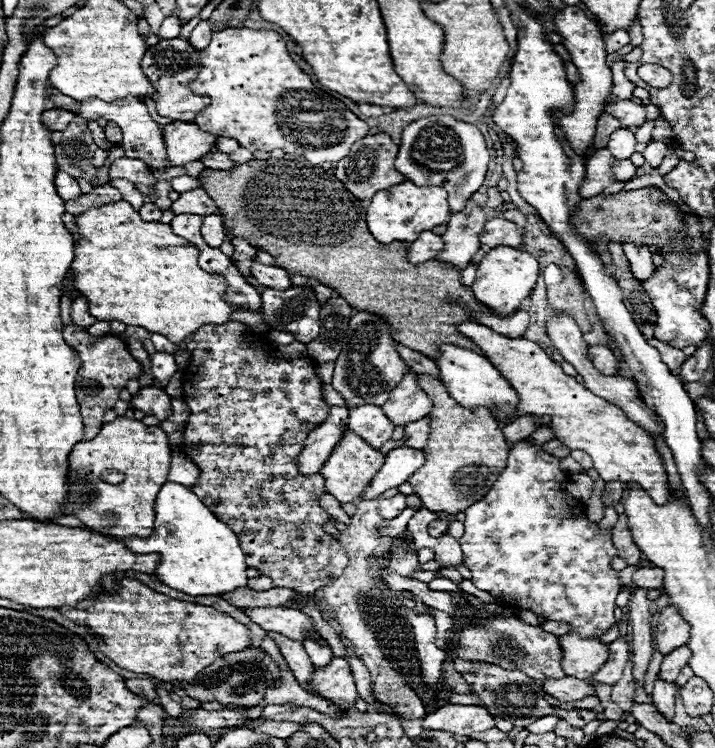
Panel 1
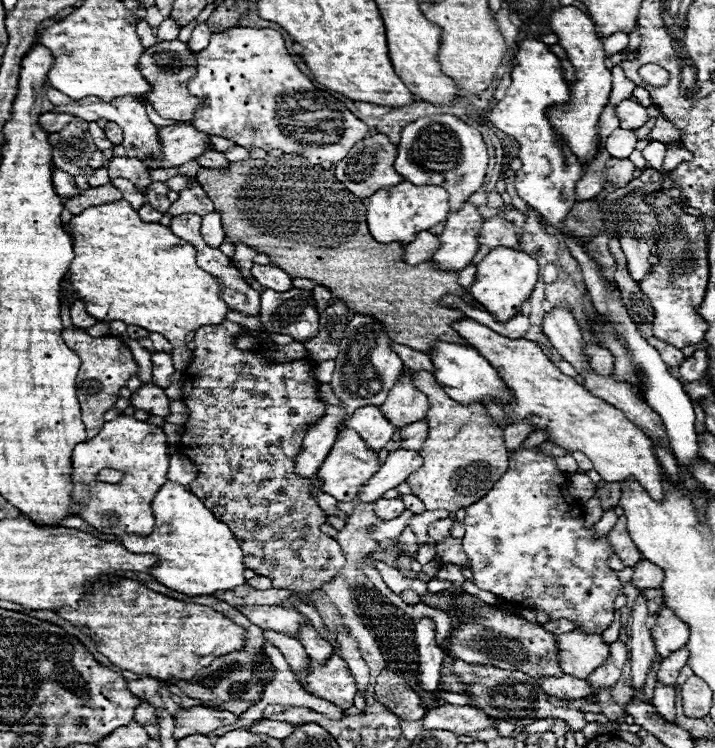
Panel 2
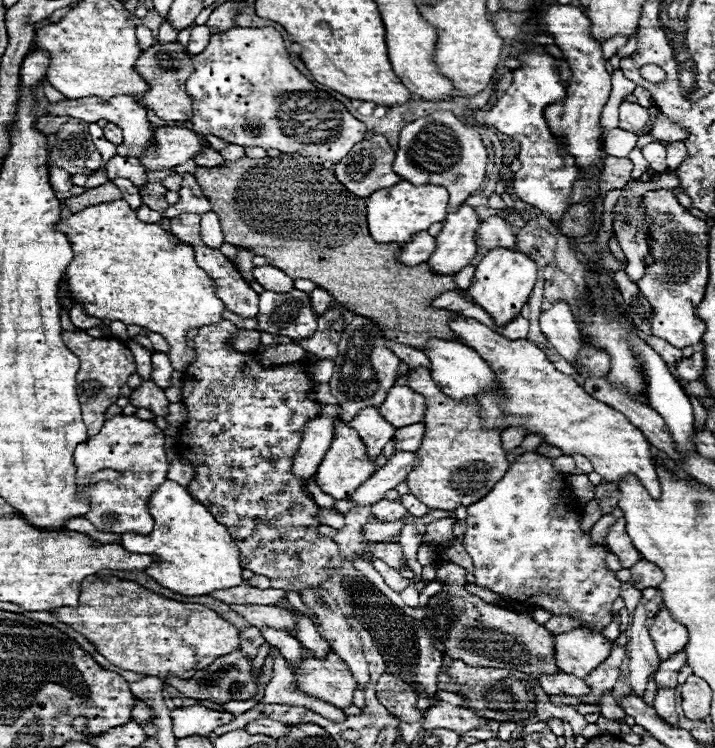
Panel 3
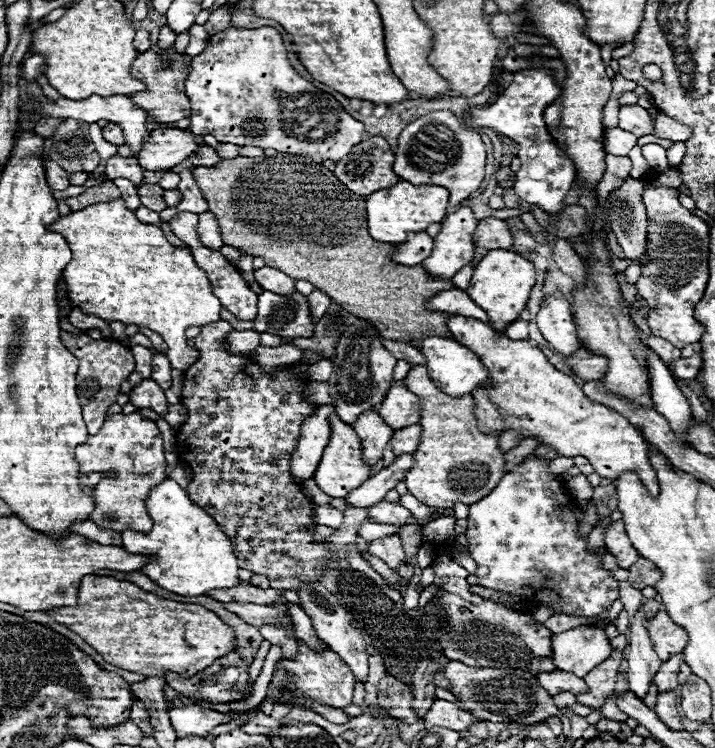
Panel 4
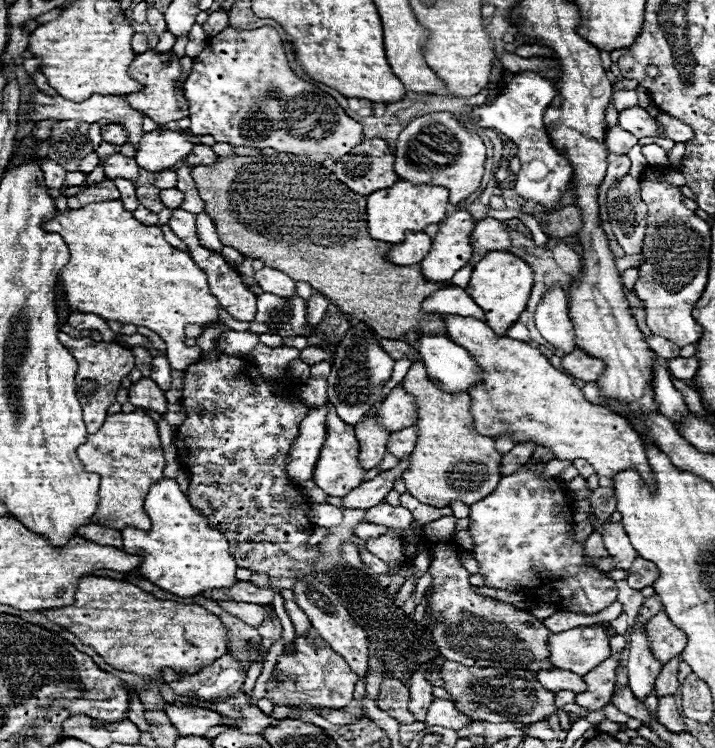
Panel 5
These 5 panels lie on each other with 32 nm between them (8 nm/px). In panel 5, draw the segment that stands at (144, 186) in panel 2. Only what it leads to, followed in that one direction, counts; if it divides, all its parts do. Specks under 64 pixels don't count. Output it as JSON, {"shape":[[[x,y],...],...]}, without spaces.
{"shape":[[[112,154],[110,158],[104,160],[104,172],[110,180],[126,178],[126,180],[136,182],[140,176],[140,166],[136,164],[134,158],[126,158],[122,154]]]}

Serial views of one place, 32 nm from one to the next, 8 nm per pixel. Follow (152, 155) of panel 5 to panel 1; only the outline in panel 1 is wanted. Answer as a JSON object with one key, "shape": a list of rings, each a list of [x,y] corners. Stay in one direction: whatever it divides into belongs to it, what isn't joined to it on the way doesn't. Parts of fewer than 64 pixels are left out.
{"shape":[[[182,120],[164,126],[164,142],[170,166],[184,166],[188,162],[202,160],[216,148],[216,136],[196,128],[194,122]]]}

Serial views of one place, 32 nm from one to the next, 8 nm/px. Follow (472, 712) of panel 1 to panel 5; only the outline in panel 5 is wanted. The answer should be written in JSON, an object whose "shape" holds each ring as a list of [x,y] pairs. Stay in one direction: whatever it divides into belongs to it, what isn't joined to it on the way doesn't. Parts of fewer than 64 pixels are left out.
{"shape":[[[434,698],[426,716],[426,726],[442,726],[442,728],[452,728],[452,730],[460,730],[468,726],[470,722],[472,718],[458,712],[454,702],[442,700],[442,698]]]}

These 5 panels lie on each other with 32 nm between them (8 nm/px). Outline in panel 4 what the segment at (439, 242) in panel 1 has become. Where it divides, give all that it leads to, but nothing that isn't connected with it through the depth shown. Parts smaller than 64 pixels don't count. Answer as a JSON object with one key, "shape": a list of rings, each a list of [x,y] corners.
{"shape":[[[426,232],[408,234],[408,242],[402,242],[396,246],[394,262],[404,264],[404,266],[422,264],[430,256],[432,248],[434,248],[434,238],[428,236]]]}

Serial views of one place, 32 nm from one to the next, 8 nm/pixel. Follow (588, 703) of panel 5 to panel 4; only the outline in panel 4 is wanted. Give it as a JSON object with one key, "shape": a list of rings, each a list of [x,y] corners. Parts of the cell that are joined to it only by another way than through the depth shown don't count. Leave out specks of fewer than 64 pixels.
{"shape":[[[614,650],[608,660],[604,660],[598,668],[594,668],[588,676],[584,676],[590,690],[578,696],[578,704],[600,708],[604,704],[604,698],[614,694],[614,684],[616,684],[622,656],[624,656],[624,650]]]}

